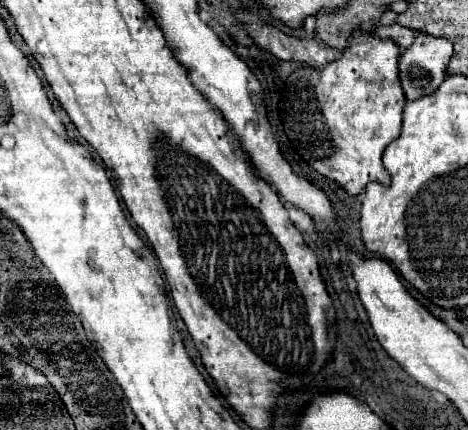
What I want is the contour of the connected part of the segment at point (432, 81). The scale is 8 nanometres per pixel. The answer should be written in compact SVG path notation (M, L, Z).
M422 38L414 40L410 48L406 48L398 60L398 74L402 82L402 90L406 100L418 100L430 92L434 92L442 80L446 78L446 68L452 58L452 42L446 38Z

